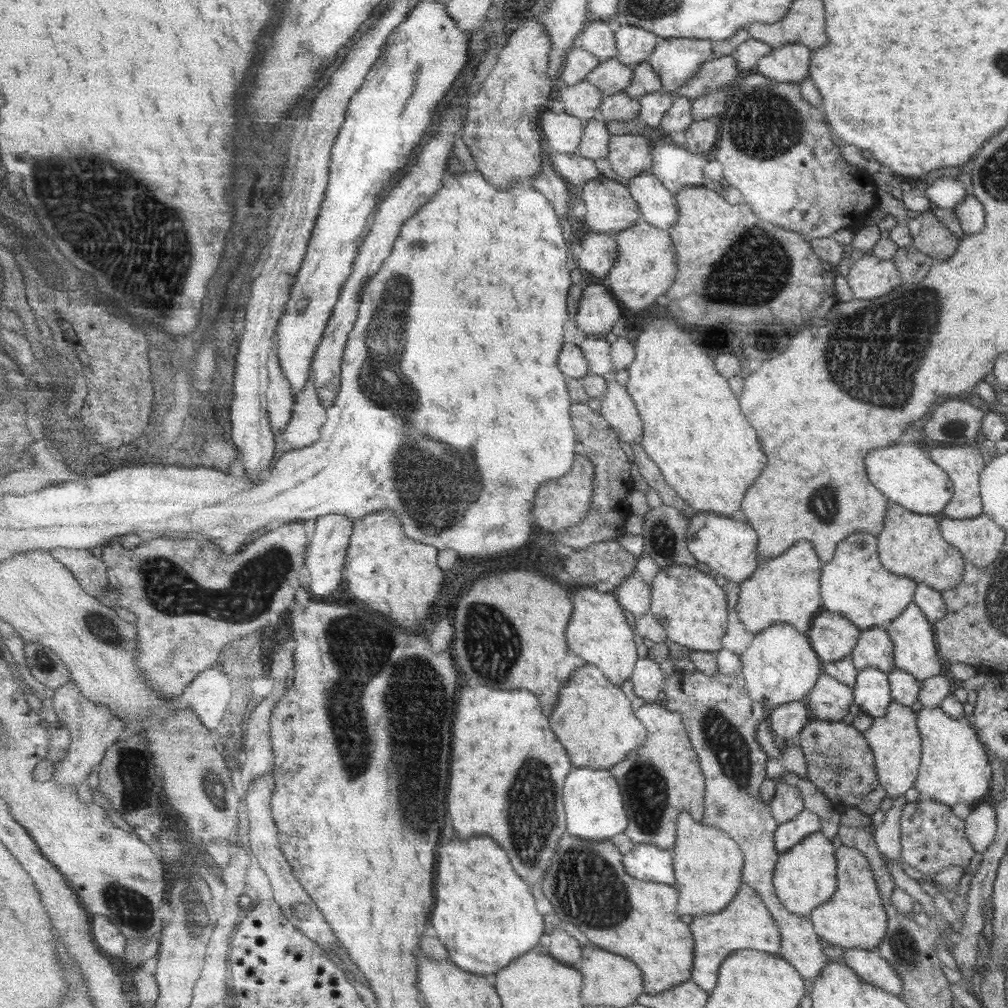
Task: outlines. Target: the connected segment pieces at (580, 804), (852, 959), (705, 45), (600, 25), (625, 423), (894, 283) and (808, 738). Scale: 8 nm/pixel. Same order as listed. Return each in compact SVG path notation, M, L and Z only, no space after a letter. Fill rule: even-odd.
M577 766L573 772L574 776L570 776L566 784L566 808L570 812L570 832L574 836L582 836L586 840L596 842L604 842L618 834L626 834L630 817L622 788L614 778L614 773L606 769L592 770Z
M843 949L842 962L849 966L862 980L873 984L897 997L901 996L902 979L875 950Z
M684 38L664 39L659 44L656 52L651 56L650 63L657 69L658 74L661 74L664 91L674 94L678 89L686 86L701 71L703 64L713 58L712 54L713 45L709 40Z
M591 19L580 36L579 45L598 56L601 62L606 62L619 55L617 32L612 30L607 20Z
M609 380L609 393L602 401L601 411L616 429L622 441L629 443L631 446L635 442L643 442L645 421L642 418L634 397L630 394L628 386L624 386L615 380Z
M864 254L847 268L849 269L847 282L856 299L878 298L903 284L892 261L876 258L872 254Z
M809 720L797 738L806 757L807 779L832 801L838 812L843 813L847 808L854 807L872 817L880 810L880 803L887 792L880 784L870 745L852 724L846 724L843 720Z

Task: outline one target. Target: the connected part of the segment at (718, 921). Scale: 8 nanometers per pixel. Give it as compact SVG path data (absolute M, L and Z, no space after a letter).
M741 884L736 898L720 912L694 915L690 928L696 941L691 981L705 993L711 993L717 986L717 975L720 973L721 964L733 951L752 949L772 955L781 951L780 927L768 912L764 901L747 884Z

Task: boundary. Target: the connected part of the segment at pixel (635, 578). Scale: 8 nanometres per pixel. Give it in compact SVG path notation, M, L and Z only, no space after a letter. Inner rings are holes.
M639 573L628 577L622 587L614 591L621 605L638 619L653 610L653 588L648 586Z

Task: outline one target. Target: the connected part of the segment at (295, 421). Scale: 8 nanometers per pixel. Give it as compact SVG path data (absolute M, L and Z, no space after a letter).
M314 374L311 378L315 385L308 386L300 393L292 420L283 433L288 447L294 449L306 448L320 441L323 426L329 421L327 408L323 405L316 386L317 378Z

